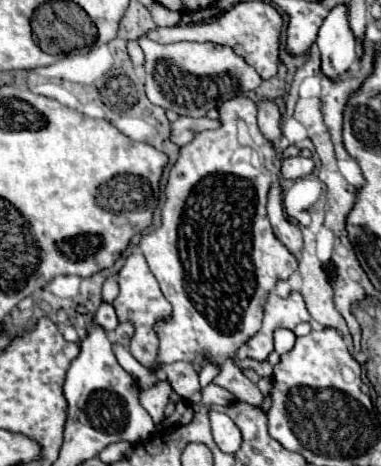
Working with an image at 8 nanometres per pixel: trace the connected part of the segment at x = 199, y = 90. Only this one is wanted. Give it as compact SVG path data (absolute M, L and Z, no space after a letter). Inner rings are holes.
M140 37L138 45L142 47L144 55L146 55L146 95L148 99L164 109L170 109L178 115L188 115L188 117L204 117L210 109L214 109L218 105L218 101L222 103L224 99L232 99L238 95L244 95L252 89L256 89L262 79L260 75L242 59L238 57L230 47L224 45L216 45L216 43L188 43L188 41L180 41L180 43L170 43L170 45L162 45L156 43L148 37Z

